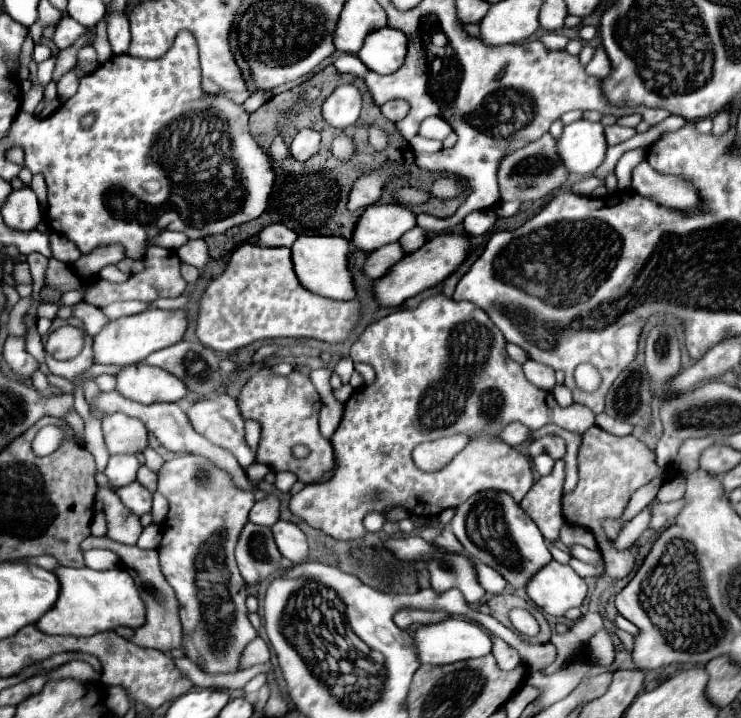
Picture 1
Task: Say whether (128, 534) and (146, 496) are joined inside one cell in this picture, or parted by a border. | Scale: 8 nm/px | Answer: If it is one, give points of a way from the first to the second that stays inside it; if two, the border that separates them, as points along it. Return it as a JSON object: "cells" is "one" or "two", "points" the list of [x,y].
{"cells":"two","points":[[116,492],[120,501],[136,513],[136,515],[140,516]]}

